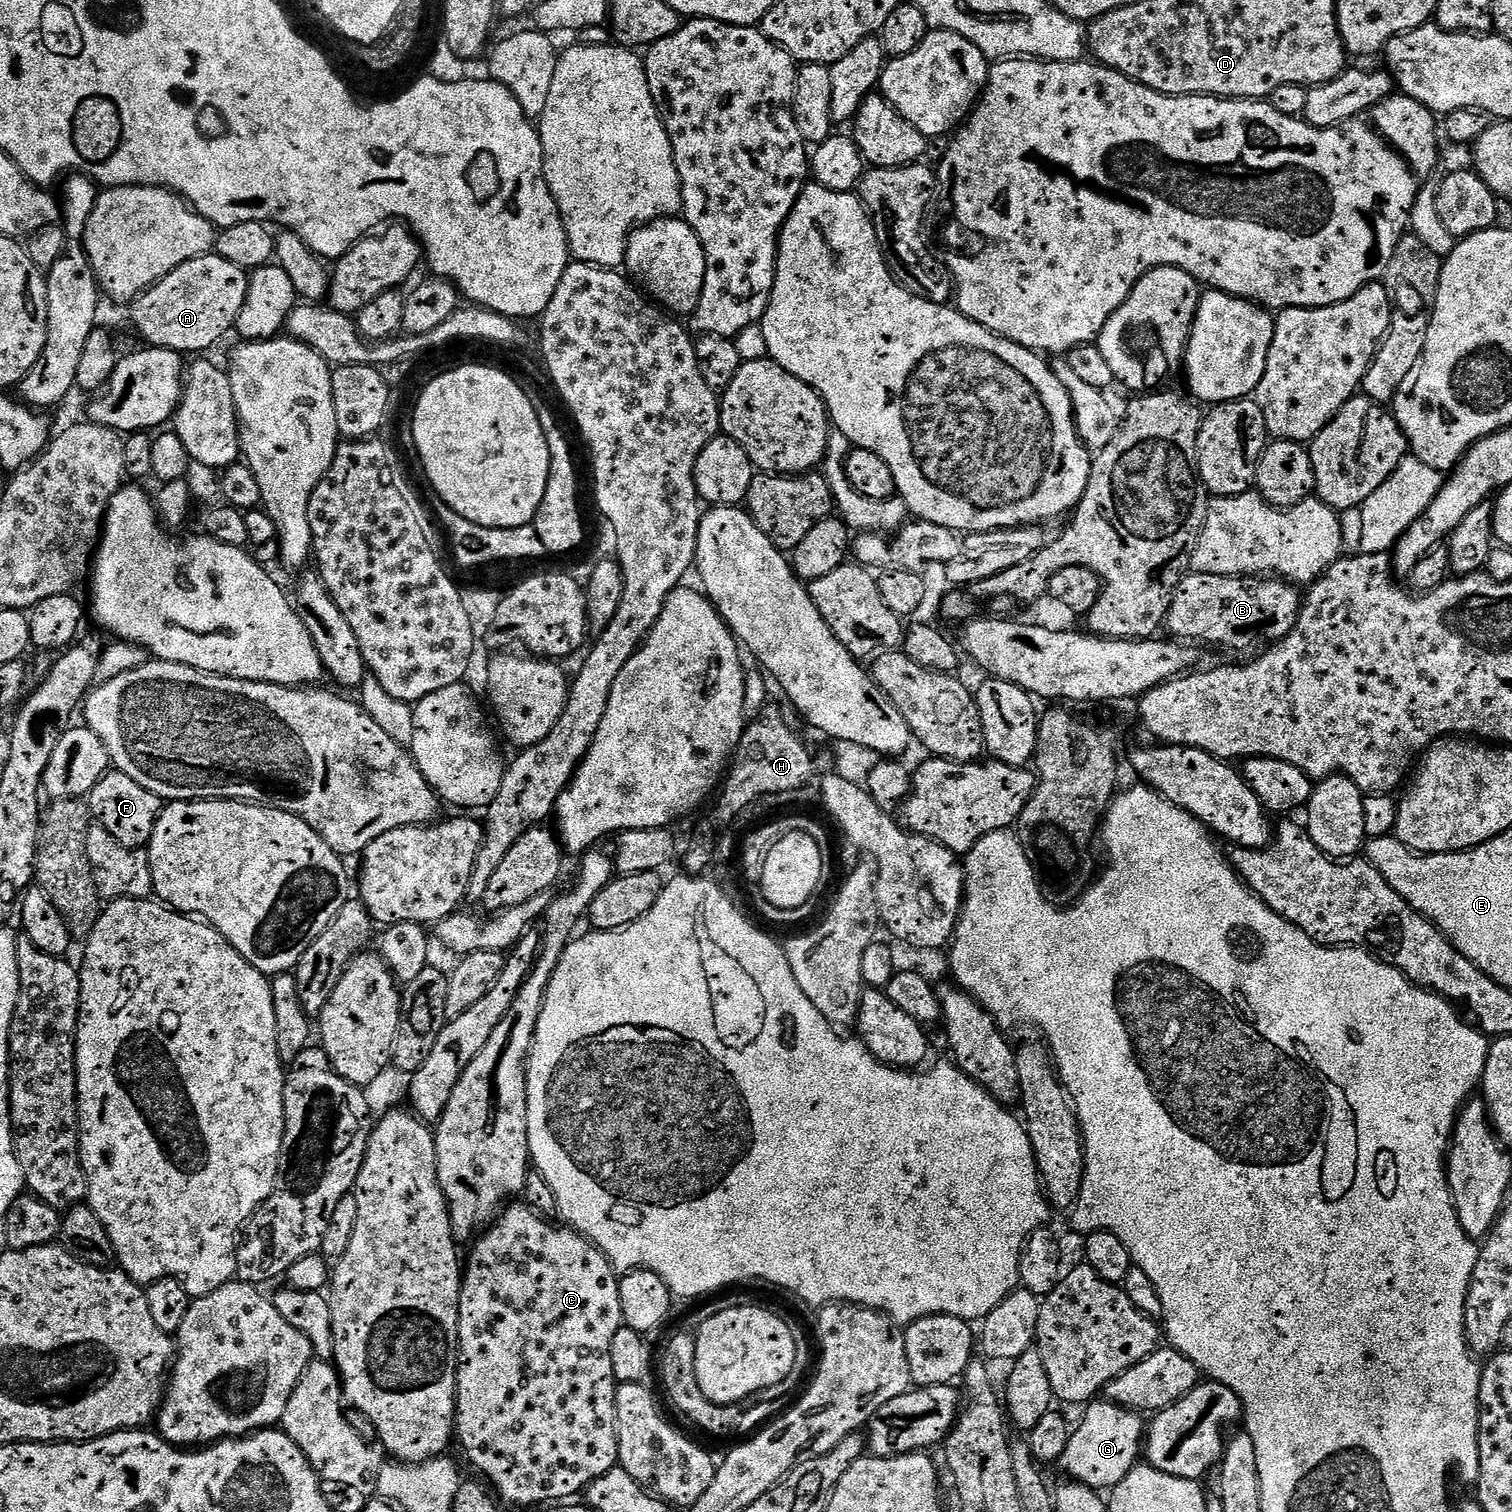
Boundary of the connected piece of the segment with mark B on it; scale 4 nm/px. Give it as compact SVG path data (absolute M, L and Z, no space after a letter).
M1189 571L1176 588L1166 628L1181 642L1213 644L1216 648L1248 648L1251 644L1279 642L1296 625L1302 592L1283 578L1219 576Z

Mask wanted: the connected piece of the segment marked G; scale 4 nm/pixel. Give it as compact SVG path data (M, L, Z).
M1092 1402L1083 1409L1084 1421L1072 1433L1066 1446L1066 1454L1058 1462L1069 1481L1084 1484L1097 1490L1115 1489L1126 1474L1142 1460L1142 1449L1146 1444L1146 1420L1141 1413L1123 1408L1111 1402Z

